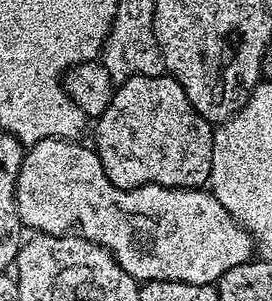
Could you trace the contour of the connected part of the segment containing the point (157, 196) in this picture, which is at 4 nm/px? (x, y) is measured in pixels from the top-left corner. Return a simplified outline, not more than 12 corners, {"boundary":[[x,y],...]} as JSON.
{"boundary":[[70,139],[25,150],[25,228],[138,281],[215,285],[252,234],[211,190],[127,191]]}

